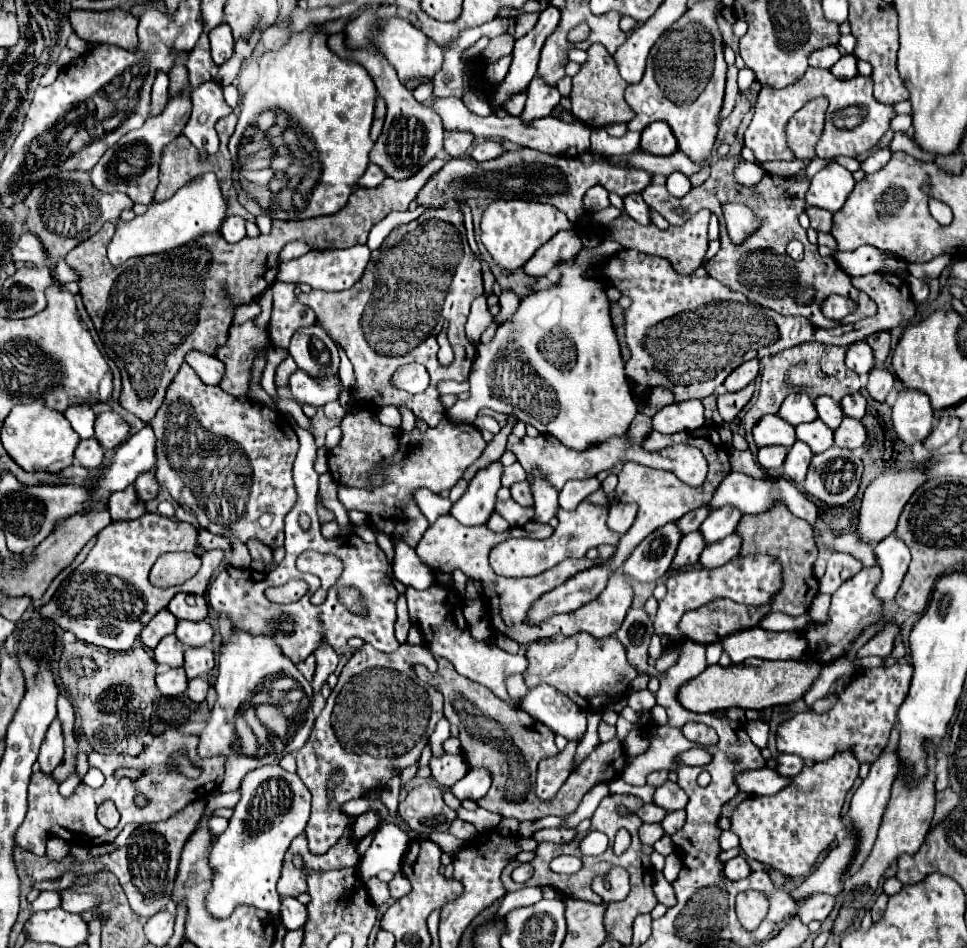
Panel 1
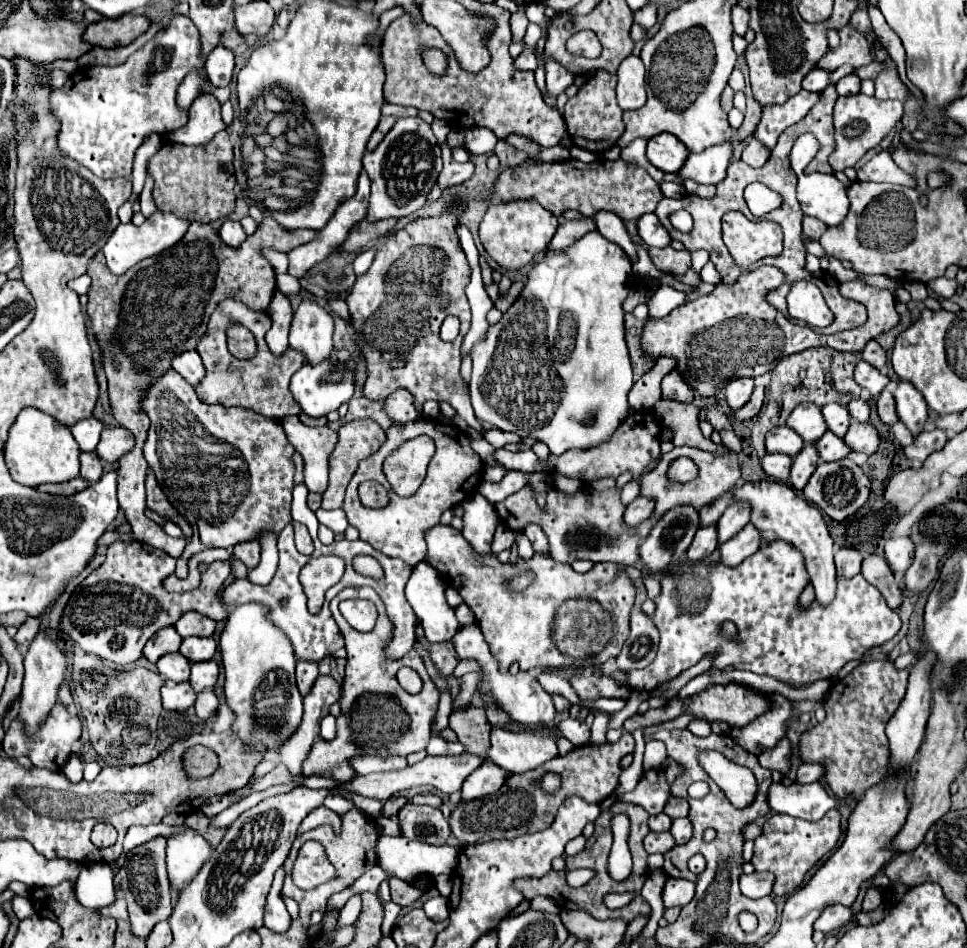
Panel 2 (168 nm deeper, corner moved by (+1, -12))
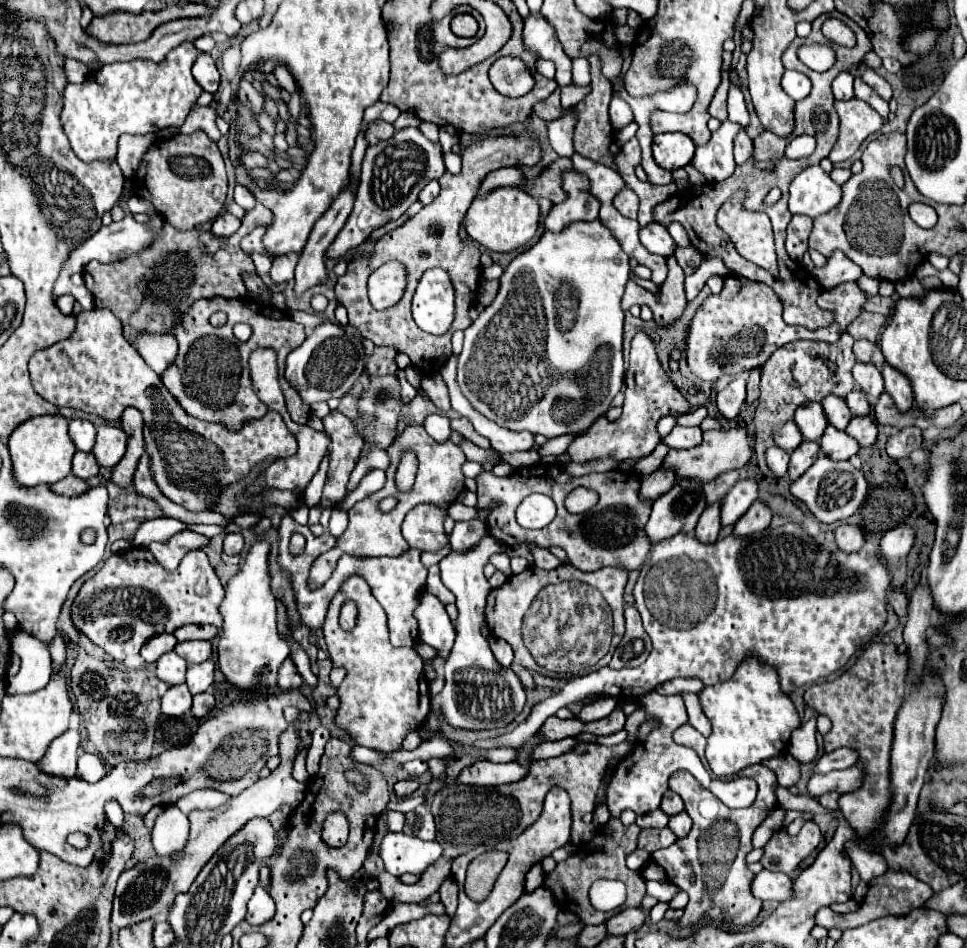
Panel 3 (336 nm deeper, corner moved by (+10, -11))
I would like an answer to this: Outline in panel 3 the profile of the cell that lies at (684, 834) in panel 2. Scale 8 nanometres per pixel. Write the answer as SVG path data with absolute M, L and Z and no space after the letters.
M682 811L682 813L674 815L674 817L670 817L668 827L672 829L672 833L674 833L678 839L682 839L682 837L688 835L688 831L690 831L690 827L692 827L692 819L688 817L686 811Z

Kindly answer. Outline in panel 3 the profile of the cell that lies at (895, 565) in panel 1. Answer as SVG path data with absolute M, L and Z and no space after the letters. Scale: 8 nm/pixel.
M896 527L884 533L880 539L880 553L886 561L896 557L906 557L914 543L914 531L910 527Z

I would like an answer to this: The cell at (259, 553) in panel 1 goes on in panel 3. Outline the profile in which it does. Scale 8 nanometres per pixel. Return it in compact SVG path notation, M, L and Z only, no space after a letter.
M228 533L224 537L224 553L226 555L238 555L244 549L244 539L240 533Z

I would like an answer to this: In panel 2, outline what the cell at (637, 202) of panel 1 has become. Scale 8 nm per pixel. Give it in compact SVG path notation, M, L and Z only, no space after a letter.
M655 214L641 216L637 220L637 228L639 228L639 236L645 240L647 246L667 248L671 244L671 236L669 236L667 228L657 220Z

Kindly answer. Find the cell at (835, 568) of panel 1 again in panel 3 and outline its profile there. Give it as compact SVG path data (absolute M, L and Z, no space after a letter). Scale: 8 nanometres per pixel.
M840 525L840 527L836 529L836 545L838 545L840 551L844 551L844 553L856 553L856 551L860 551L860 547L864 545L864 533L860 531L860 527Z

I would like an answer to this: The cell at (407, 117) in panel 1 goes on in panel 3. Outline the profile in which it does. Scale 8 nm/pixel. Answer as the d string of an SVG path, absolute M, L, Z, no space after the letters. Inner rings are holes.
M416 127L400 129L388 141L380 141L378 145L368 147L362 163L362 177L352 215L348 217L346 225L342 227L342 231L338 233L326 255L334 259L342 257L350 247L358 247L362 241L366 241L374 229L404 215L406 209L418 199L418 193L424 189L424 185L444 175L446 169L440 155L442 155L440 145L430 143ZM362 213L364 213L364 229L360 227L358 221Z

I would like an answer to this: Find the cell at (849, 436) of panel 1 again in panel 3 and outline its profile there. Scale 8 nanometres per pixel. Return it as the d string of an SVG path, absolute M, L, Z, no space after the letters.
M852 417L846 427L846 433L854 437L860 447L870 447L876 441L876 423L870 417Z

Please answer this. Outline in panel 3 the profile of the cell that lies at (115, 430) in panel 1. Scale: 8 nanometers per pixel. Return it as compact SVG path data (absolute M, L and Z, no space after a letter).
M100 425L98 435L96 435L96 443L92 449L98 465L114 467L126 451L126 441L128 441L126 433L120 427Z

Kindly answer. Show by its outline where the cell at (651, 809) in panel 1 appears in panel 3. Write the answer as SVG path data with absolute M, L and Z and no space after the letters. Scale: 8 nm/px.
M656 809L656 811L636 817L636 825L642 829L662 829L668 825L668 815L662 809Z

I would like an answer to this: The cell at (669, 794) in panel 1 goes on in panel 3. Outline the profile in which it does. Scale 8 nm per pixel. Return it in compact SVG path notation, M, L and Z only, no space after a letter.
M666 791L666 795L664 795L664 799L662 799L662 805L660 805L660 809L666 813L666 815L676 815L676 813L680 813L680 811L684 811L684 803L682 803L682 799L676 795L676 793L672 793L672 791Z

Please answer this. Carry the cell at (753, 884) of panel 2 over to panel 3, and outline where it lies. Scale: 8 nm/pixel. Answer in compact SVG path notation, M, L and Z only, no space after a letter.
M760 871L750 883L752 895L760 901L784 901L792 897L792 879L776 871Z

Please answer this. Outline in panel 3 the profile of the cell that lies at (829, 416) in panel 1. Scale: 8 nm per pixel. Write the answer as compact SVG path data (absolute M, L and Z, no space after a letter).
M828 395L828 397L822 401L822 407L824 407L824 413L826 413L828 423L834 425L836 429L844 431L846 425L850 423L850 419L852 419L852 413L850 413L848 405L844 403L844 399L834 397L834 395Z

